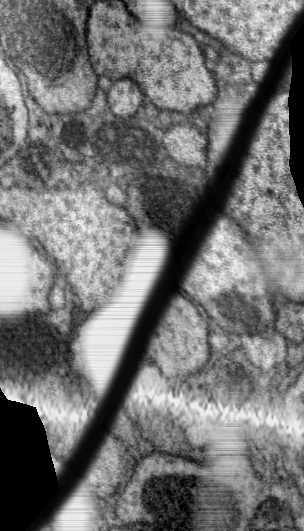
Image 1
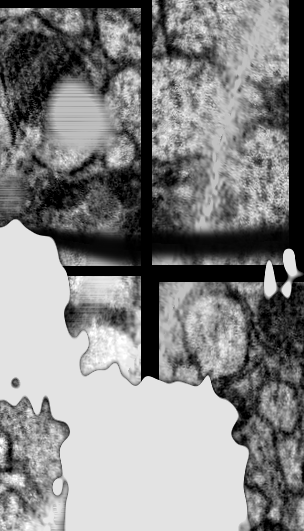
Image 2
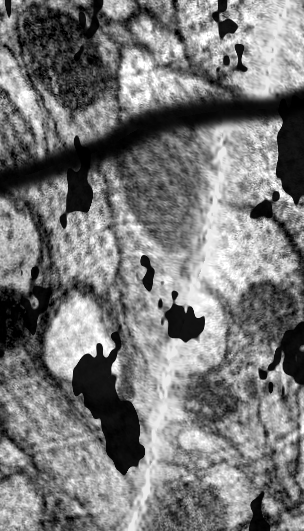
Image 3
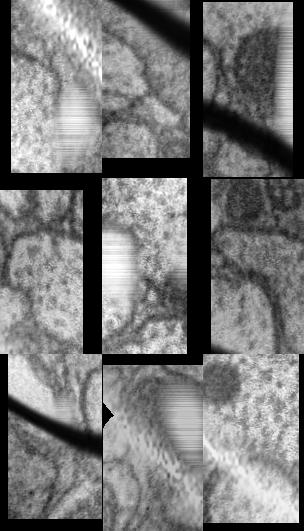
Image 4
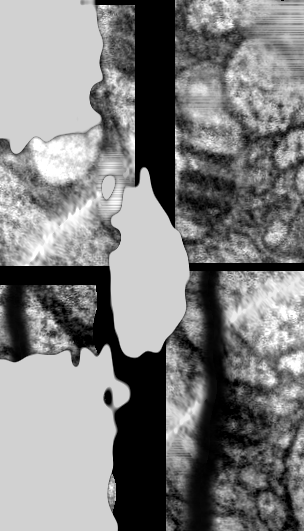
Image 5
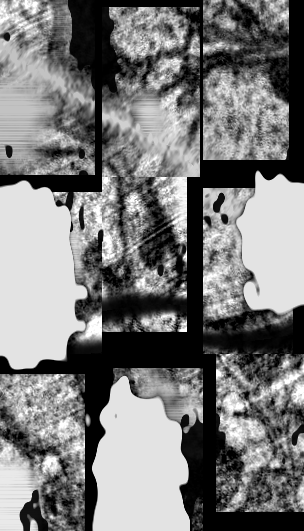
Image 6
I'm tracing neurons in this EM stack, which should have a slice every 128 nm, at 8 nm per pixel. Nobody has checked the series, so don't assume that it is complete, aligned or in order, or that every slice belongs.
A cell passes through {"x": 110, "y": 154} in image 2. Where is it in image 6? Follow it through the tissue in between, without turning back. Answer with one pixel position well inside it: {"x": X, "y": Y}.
{"x": 167, "y": 69}

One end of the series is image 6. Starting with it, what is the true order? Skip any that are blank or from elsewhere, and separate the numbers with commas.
6, 5, 1, 3, 2, 4

